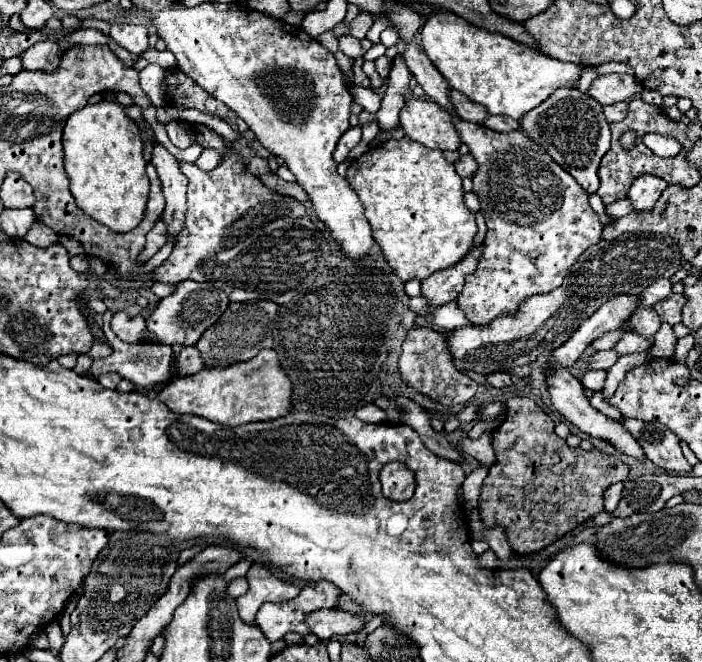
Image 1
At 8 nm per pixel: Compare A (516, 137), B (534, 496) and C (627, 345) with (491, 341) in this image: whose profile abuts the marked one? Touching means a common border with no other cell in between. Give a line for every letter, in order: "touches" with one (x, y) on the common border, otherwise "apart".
A: touches (536, 293)
B: apart
C: apart

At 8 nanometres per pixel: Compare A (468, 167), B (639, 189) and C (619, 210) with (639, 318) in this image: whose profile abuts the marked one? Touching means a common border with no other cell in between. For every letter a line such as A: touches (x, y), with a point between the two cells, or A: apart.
A: apart
B: apart
C: apart

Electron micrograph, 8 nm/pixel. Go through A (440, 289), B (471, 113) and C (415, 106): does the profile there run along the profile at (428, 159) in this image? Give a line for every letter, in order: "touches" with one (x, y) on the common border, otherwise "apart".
A: touches (444, 269)
B: apart
C: touches (422, 144)

